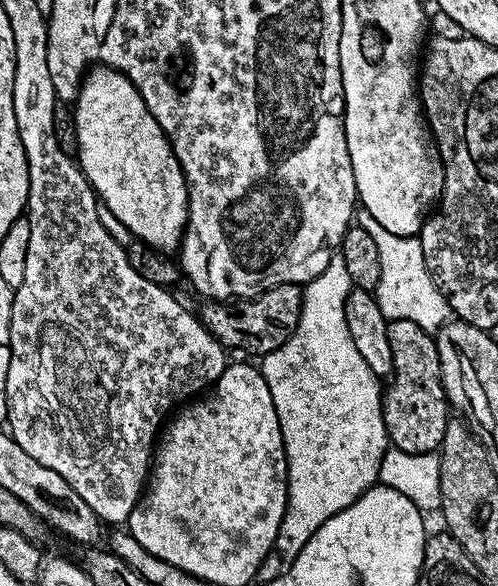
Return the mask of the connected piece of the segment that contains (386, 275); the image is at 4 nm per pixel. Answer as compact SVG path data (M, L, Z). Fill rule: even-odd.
M374 222L368 223L366 228L377 242L377 249L380 250L381 276L373 295L381 306L381 314L385 314L388 321L417 322L417 326L421 326L421 330L426 332L442 328L449 319L447 300L443 297L439 287L435 285L434 278L425 266L419 237L389 234L385 226ZM426 300L428 312L423 312L423 303Z

